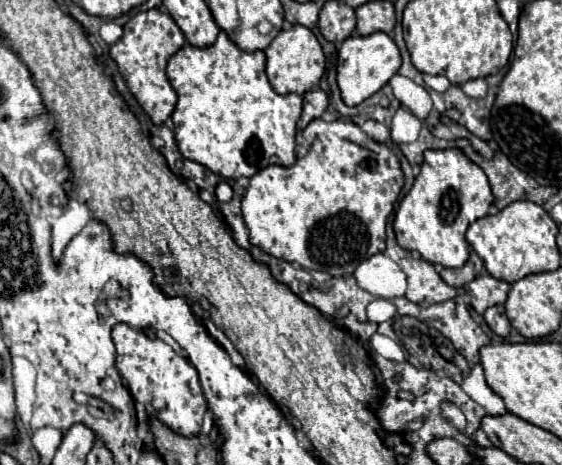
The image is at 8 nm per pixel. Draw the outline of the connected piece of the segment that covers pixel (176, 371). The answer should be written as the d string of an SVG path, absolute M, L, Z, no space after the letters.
M117 322L113 326L111 338L117 350L117 368L127 382L135 402L143 404L149 416L157 418L173 432L189 438L197 436L201 430L203 414L207 410L207 402L201 392L195 366L183 356L179 356L165 342L149 338L143 330L137 330L125 322Z

